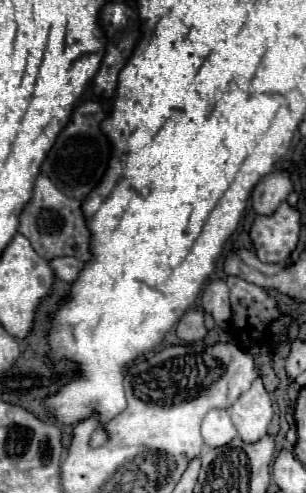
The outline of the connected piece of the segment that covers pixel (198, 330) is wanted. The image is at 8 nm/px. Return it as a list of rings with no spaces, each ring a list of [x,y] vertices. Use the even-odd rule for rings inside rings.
[[[189,310],[189,328],[187,328],[187,320],[181,318],[177,324],[177,336],[183,342],[195,342],[195,340],[203,340],[203,336],[207,334],[207,328],[203,324],[203,312],[201,310]]]

